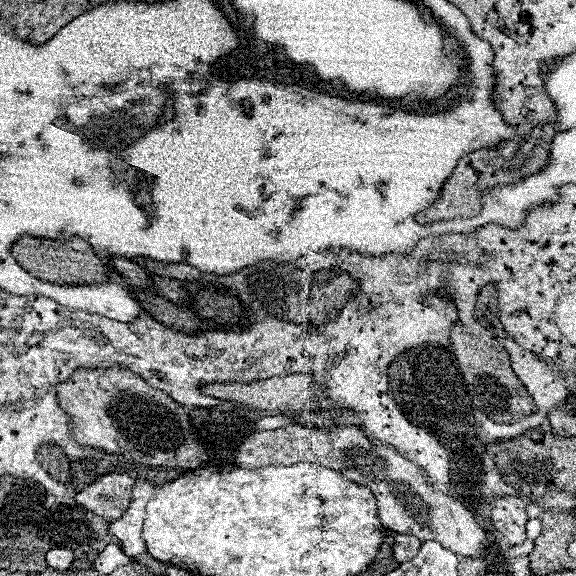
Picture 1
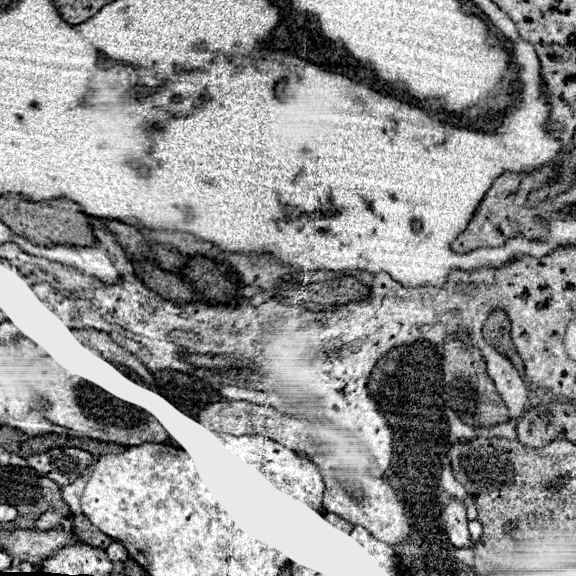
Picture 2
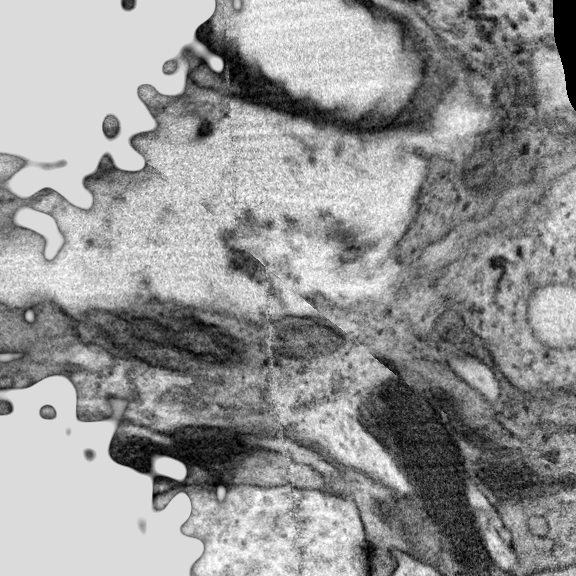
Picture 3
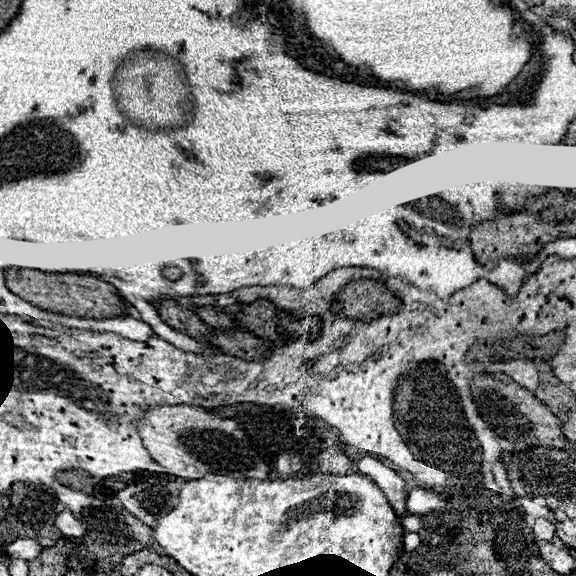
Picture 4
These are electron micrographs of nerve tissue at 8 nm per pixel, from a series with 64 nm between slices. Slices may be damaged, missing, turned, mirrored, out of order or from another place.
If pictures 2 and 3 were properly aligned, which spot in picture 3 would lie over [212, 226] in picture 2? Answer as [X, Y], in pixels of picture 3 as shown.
[168, 283]

